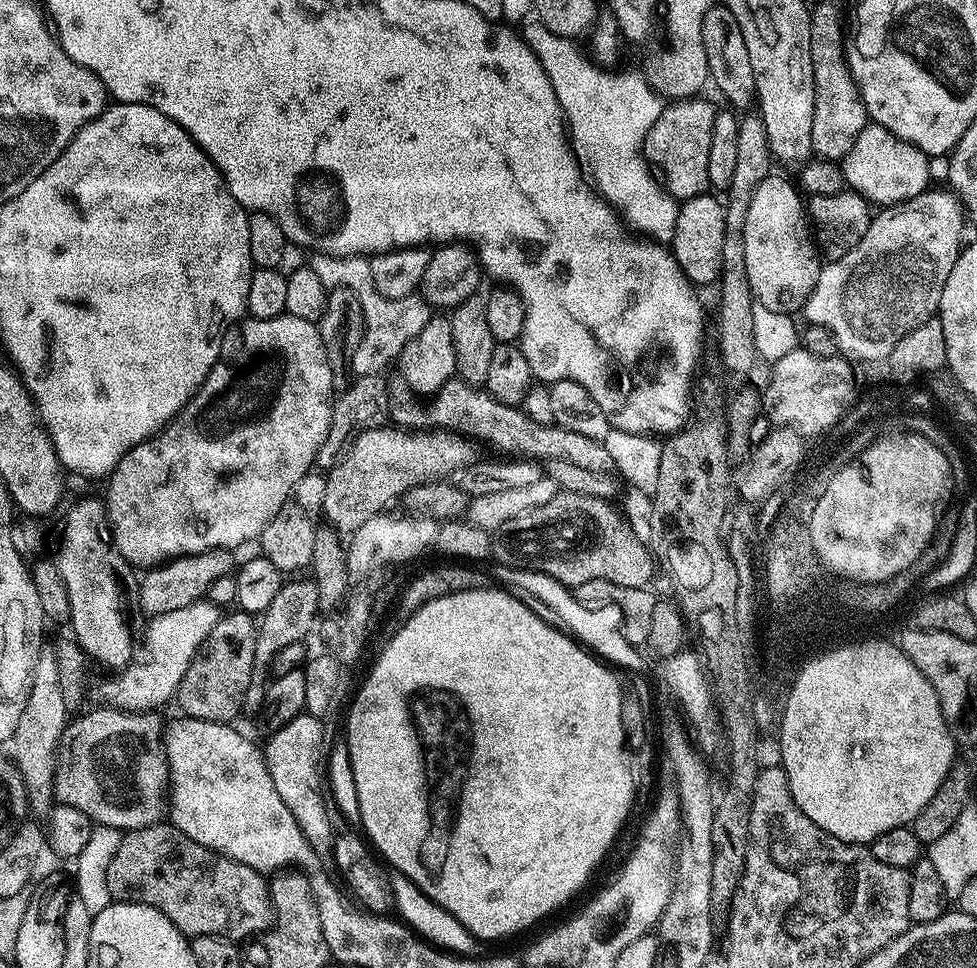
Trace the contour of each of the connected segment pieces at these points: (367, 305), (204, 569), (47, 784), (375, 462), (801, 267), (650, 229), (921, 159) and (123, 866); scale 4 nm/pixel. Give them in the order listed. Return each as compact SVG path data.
M316 254L311 257L310 266L318 278L329 286L349 288L354 290L360 307L359 315L364 320L364 333L360 341L355 341L350 352L350 368L356 376L374 376L383 373L388 363L399 361L400 352L426 326L426 322L432 319L433 309L424 301L424 297L413 294L406 298L382 298L374 286L374 278L370 278L370 266L363 256L325 256Z
M211 548L193 556L178 556L166 564L147 569L140 580L140 608L145 617L170 614L170 610L182 610L182 606L205 599L217 578L233 575L238 560L232 556L235 555L227 548Z
M44 646L40 649L38 666L34 670L30 698L26 698L26 710L22 710L22 718L18 718L18 726L14 726L14 734L10 741L10 760L20 771L20 777L24 779L28 791L28 807L33 813L37 812L40 818L47 817L54 807L56 746L60 743L64 725L69 719L66 702L62 702L62 686L58 686L56 655L51 647Z
M383 424L362 432L353 439L346 456L327 471L323 515L338 532L351 534L414 486L447 479L462 466L473 463L478 453L472 444L469 437L447 429L419 430Z
M771 174L754 191L746 213L746 275L755 303L778 314L796 314L803 309L820 277L822 256L810 231L806 204L797 185L784 176Z
M525 23L522 35L530 46L530 50L534 50L536 59L542 62L542 70L546 70L550 78L550 86L554 86L554 94L564 111L573 151L577 160L590 173L591 183L597 193L607 200L629 225L634 224L639 233L657 242L671 241L674 226L678 222L680 204L658 179L657 173L650 167L644 152L644 140L650 134L650 126L658 122L658 114L662 114L666 103L664 97L659 96L650 87L639 71L616 72L620 70L601 70L596 67L591 59L586 56L584 58L583 54L572 45L575 43L569 37L554 34L554 30L550 30L544 24Z
M868 122L864 129L857 134L853 146L842 159L842 171L845 185L851 191L858 193L863 200L867 200L872 206L887 206L889 204L900 204L903 200L909 200L915 196L921 196L923 192L929 191L928 179L932 176L930 158L918 146L890 134L880 124Z
M171 822L125 831L106 873L106 886L109 887L113 901L157 908L162 915L170 918L170 922L174 922L181 934L189 938L226 934L233 942L244 942L268 931L274 923L272 890L269 881L261 873L192 841Z

